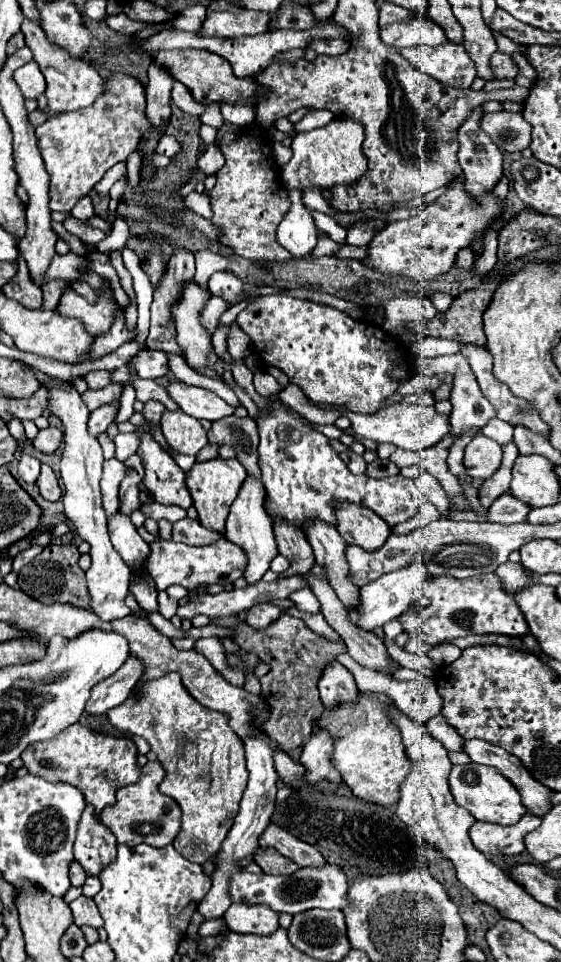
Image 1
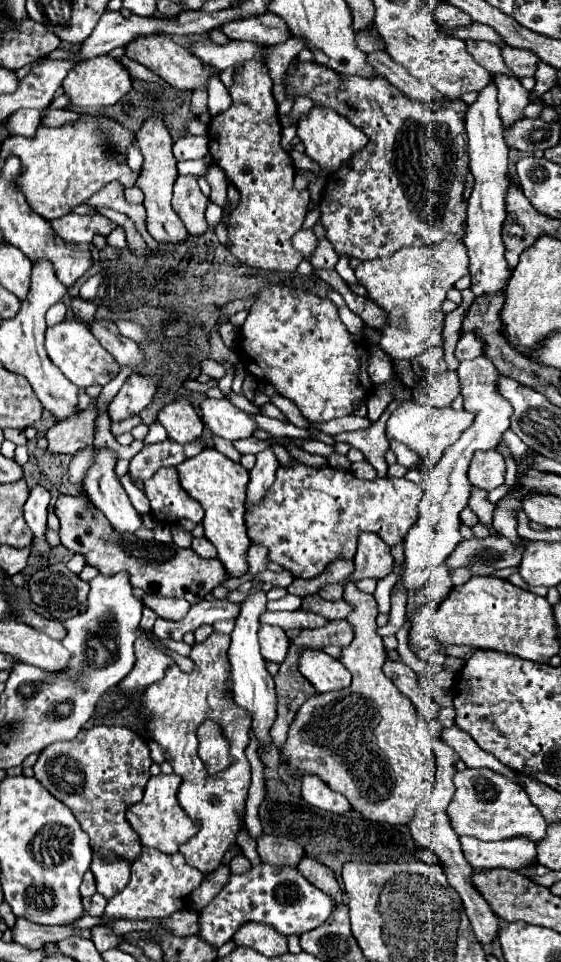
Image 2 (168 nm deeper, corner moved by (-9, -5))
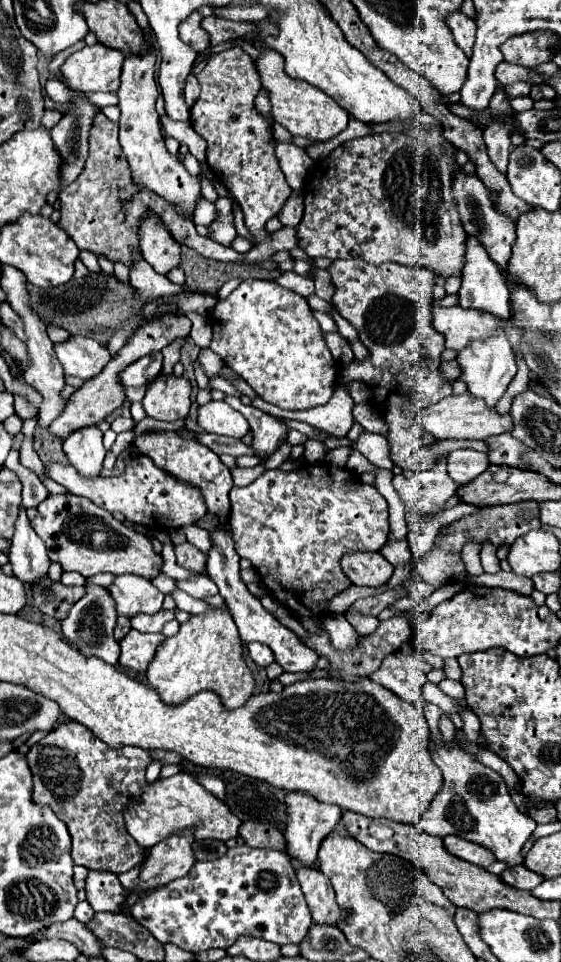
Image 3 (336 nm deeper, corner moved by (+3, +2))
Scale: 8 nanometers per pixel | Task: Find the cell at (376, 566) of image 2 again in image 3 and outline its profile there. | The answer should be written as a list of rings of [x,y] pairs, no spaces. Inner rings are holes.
[[[362,551],[362,553],[346,553],[340,561],[342,571],[354,585],[368,585],[368,587],[380,587],[390,577],[394,567],[374,551]]]

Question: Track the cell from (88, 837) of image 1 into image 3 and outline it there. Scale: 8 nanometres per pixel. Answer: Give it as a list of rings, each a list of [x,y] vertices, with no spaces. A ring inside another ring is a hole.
[[[90,871],[86,879],[86,899],[94,911],[120,911],[120,905],[126,899],[116,873],[98,873]]]

